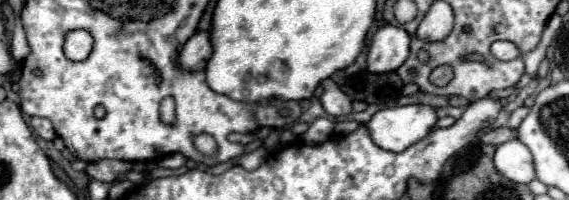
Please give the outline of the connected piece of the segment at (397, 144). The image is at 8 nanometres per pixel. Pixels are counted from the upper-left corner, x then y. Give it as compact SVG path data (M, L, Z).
M399 105L377 111L367 127L379 147L399 153L427 137L437 119L437 109L431 105Z

